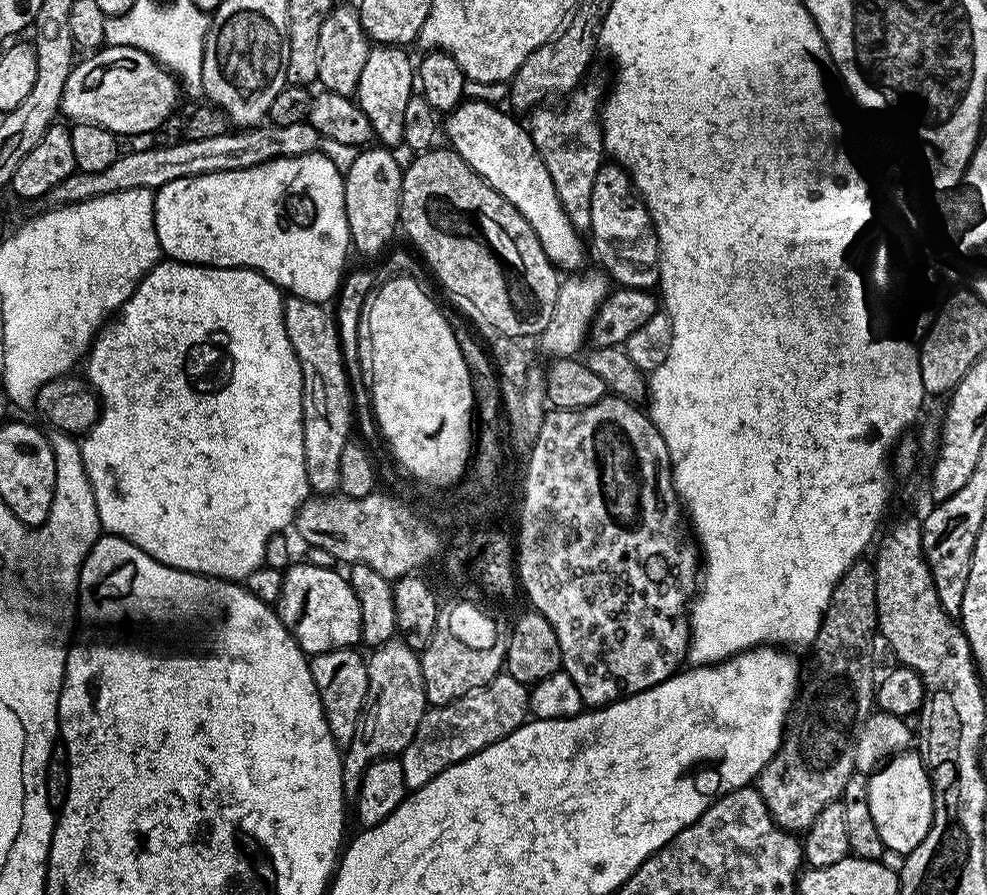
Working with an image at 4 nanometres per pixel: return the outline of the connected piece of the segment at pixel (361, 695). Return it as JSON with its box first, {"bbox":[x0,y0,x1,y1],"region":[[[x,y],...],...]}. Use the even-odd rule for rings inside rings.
{"bbox":[310,648,368,746],"region":[[[335,648],[329,652],[317,652],[310,660],[310,674],[320,695],[330,734],[340,746],[351,744],[356,733],[360,731],[360,717],[364,715],[368,662],[358,653],[356,648]]]}

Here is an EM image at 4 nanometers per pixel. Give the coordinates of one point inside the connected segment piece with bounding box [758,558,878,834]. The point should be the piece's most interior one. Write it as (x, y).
(817, 757)

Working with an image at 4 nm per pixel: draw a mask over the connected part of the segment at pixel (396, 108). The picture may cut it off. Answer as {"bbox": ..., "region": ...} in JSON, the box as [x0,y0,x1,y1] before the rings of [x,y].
{"bbox":[354,46,414,146],"region":[[[376,46],[366,58],[362,78],[358,78],[354,97],[360,109],[370,118],[375,139],[384,146],[403,145],[402,121],[406,114],[406,102],[414,95],[414,60],[400,46]]]}

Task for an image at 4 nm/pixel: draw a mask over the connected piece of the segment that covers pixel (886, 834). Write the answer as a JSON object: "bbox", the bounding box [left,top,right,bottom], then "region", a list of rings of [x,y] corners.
{"bbox":[868,750,934,853],"region":[[[909,750],[893,755],[883,766],[877,767],[868,776],[868,805],[870,818],[874,818],[874,826],[878,826],[885,849],[889,853],[913,852],[918,842],[926,838],[934,814],[932,780],[928,777],[923,759],[915,751]]]}

